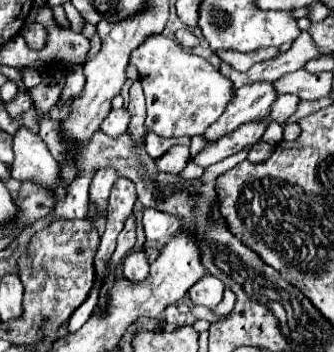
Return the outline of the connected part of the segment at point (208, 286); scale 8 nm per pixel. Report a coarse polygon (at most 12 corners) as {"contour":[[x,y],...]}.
{"contour":[[205,276],[189,288],[193,304],[213,308],[223,298],[223,284]]}

